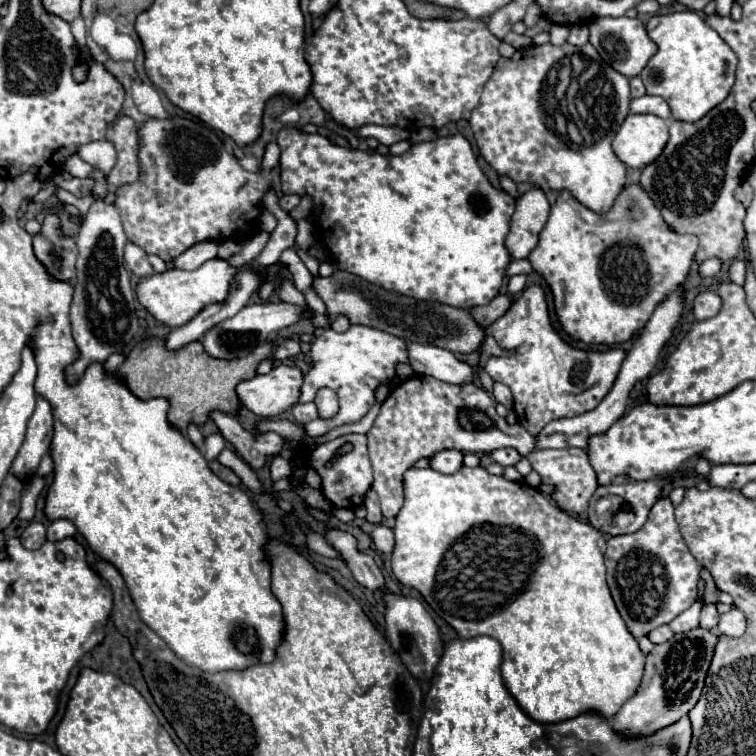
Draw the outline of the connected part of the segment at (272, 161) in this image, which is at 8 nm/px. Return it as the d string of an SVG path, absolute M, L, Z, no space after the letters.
M270 143L270 145L266 147L262 167L264 167L264 169L272 169L272 167L278 163L278 157L280 157L280 147L278 147L276 143Z

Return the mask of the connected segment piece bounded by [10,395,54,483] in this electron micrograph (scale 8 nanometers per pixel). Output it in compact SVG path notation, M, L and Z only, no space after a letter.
M38 395L36 399L36 411L28 421L28 431L26 431L26 441L20 447L10 473L14 473L18 479L22 479L24 483L32 479L32 475L36 473L40 459L44 457L44 453L50 449L52 437L54 437L54 417L52 417L52 407L50 403Z

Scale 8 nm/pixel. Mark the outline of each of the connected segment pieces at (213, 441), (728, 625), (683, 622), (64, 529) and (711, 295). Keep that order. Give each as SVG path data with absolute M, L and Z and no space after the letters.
M218 433L218 435L210 435L210 437L206 437L206 443L204 443L204 457L208 459L208 461L214 461L218 455L220 455L220 451L224 449L224 437Z
M732 607L728 613L720 615L718 631L724 633L724 635L730 635L730 637L740 637L740 635L744 635L744 631L746 631L744 613L738 611L736 607Z
M696 601L690 609L686 609L684 613L680 613L680 615L670 623L670 629L672 629L674 633L688 633L688 631L696 629L696 627L698 627L700 609L702 609L702 605Z
M56 519L48 527L48 541L62 541L66 537L74 537L76 527L68 519Z
M704 291L704 293L700 293L698 297L696 297L696 301L694 301L694 315L696 315L696 319L710 319L710 317L714 317L718 311L720 311L720 307L722 307L722 299L720 299L720 295L718 293L714 293L714 291Z

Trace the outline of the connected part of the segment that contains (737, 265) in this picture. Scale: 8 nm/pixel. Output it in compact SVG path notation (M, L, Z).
M734 259L730 263L730 281L736 283L736 285L742 285L744 283L744 261Z

